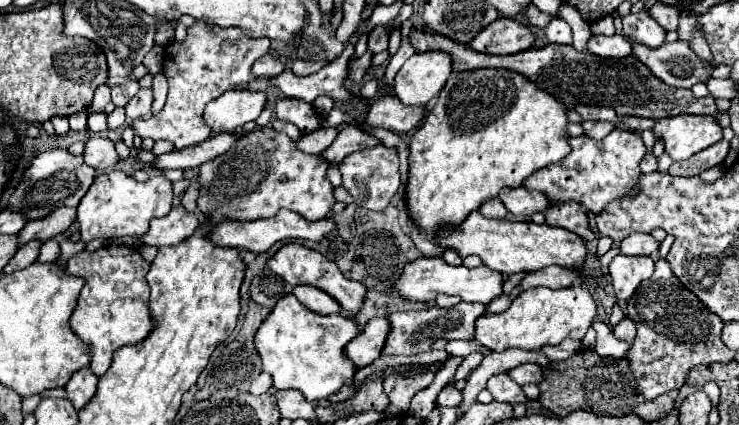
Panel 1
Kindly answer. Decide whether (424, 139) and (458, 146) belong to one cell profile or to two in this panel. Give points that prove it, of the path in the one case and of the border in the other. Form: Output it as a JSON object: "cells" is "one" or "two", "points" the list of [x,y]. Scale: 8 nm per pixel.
{"cells":"one","points":[[438,142]]}

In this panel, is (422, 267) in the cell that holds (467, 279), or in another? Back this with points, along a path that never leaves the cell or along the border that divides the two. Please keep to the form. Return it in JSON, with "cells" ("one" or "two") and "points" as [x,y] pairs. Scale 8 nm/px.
{"cells":"one","points":[[439,268]]}

